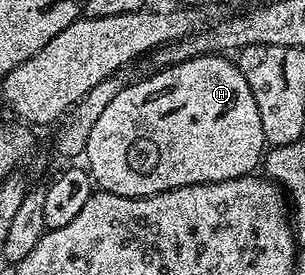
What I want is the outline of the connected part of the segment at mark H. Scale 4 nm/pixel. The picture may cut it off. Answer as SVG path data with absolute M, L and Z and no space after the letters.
M208 55L194 57L185 63L171 65L167 69L152 72L152 77L144 81L136 80L125 87L119 95L114 96L105 111L98 116L93 131L89 134L88 145L85 152L86 168L91 174L91 180L102 192L121 195L122 197L152 197L165 191L180 189L186 185L212 185L218 181L228 181L254 174L260 168L265 156L267 140L261 131L261 114L257 111L257 99L253 99L253 91L249 91L249 83L245 83L245 75L241 75L238 64L223 55Z

